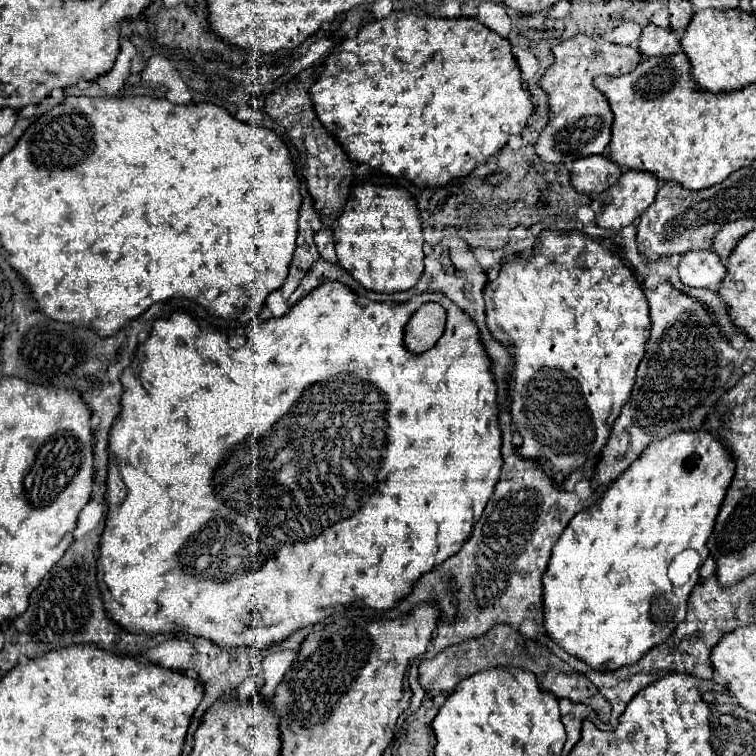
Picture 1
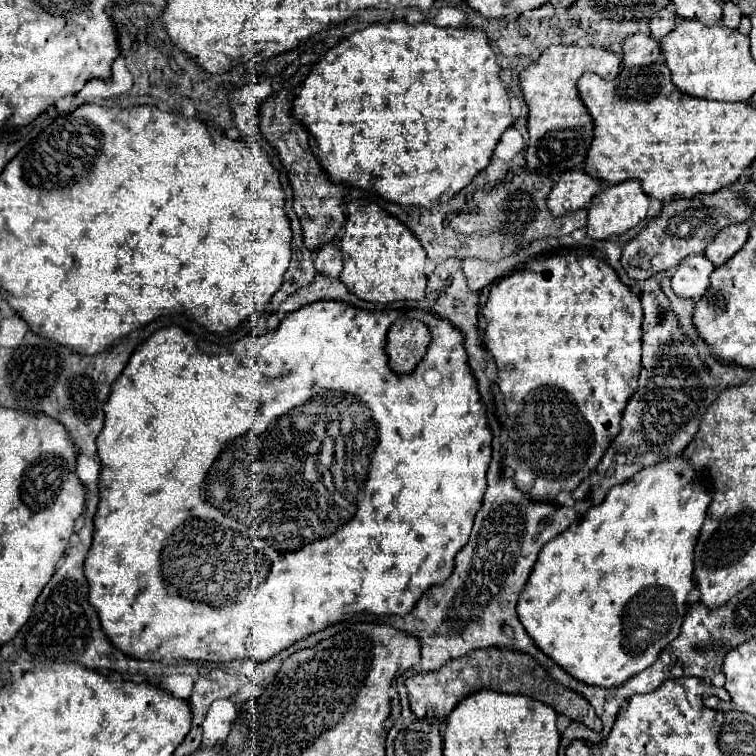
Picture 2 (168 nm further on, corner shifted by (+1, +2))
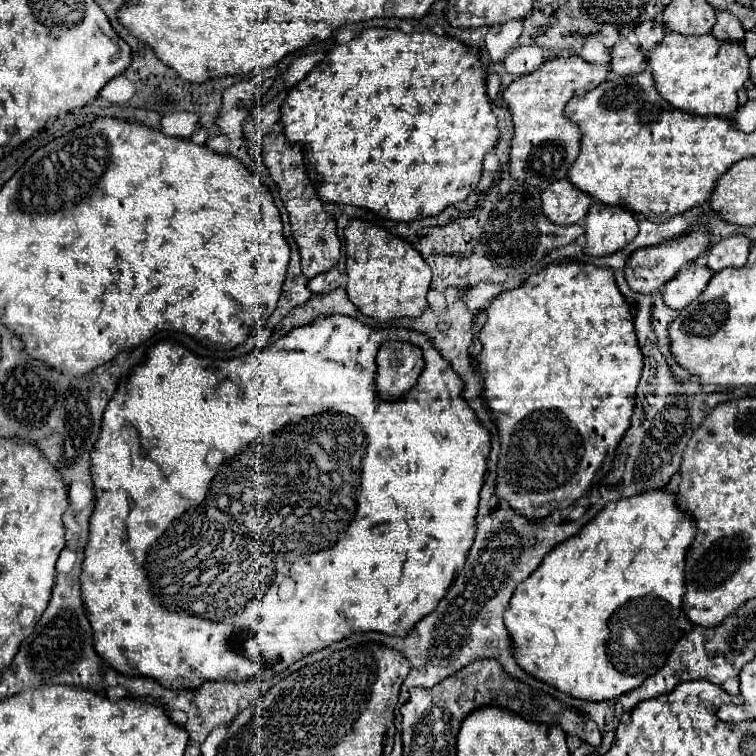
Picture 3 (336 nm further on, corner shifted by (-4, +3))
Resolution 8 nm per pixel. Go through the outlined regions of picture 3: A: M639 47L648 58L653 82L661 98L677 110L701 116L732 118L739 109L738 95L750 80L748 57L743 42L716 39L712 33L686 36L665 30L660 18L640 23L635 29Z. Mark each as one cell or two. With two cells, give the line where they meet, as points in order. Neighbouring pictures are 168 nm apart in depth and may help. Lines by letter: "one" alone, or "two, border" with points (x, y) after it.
A: two, border (667, 31), (659, 42), (645, 52)

